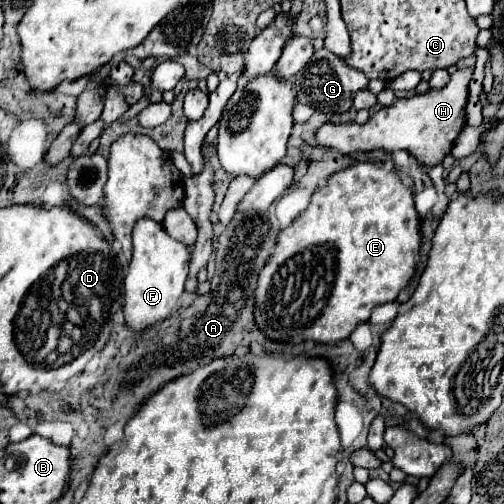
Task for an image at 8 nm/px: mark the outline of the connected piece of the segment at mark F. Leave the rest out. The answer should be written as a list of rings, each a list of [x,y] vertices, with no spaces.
[[[139,219],[133,231],[133,259],[123,279],[123,313],[125,325],[131,331],[143,333],[151,325],[169,319],[181,309],[181,295],[185,293],[185,279],[189,273],[189,255],[189,249],[171,239],[159,223],[151,223],[151,219]]]

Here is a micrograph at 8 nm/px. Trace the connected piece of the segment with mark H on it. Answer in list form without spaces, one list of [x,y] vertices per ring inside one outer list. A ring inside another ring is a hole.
[[[457,69],[451,75],[451,81],[441,91],[427,91],[425,95],[413,95],[409,99],[397,99],[391,107],[377,111],[365,125],[357,123],[343,123],[333,125],[327,123],[317,131],[315,145],[325,149],[337,149],[341,153],[355,153],[355,151],[407,151],[413,155],[421,167],[435,167],[439,165],[449,153],[465,127],[467,115],[467,99],[469,99],[469,83],[473,79],[473,69]]]

